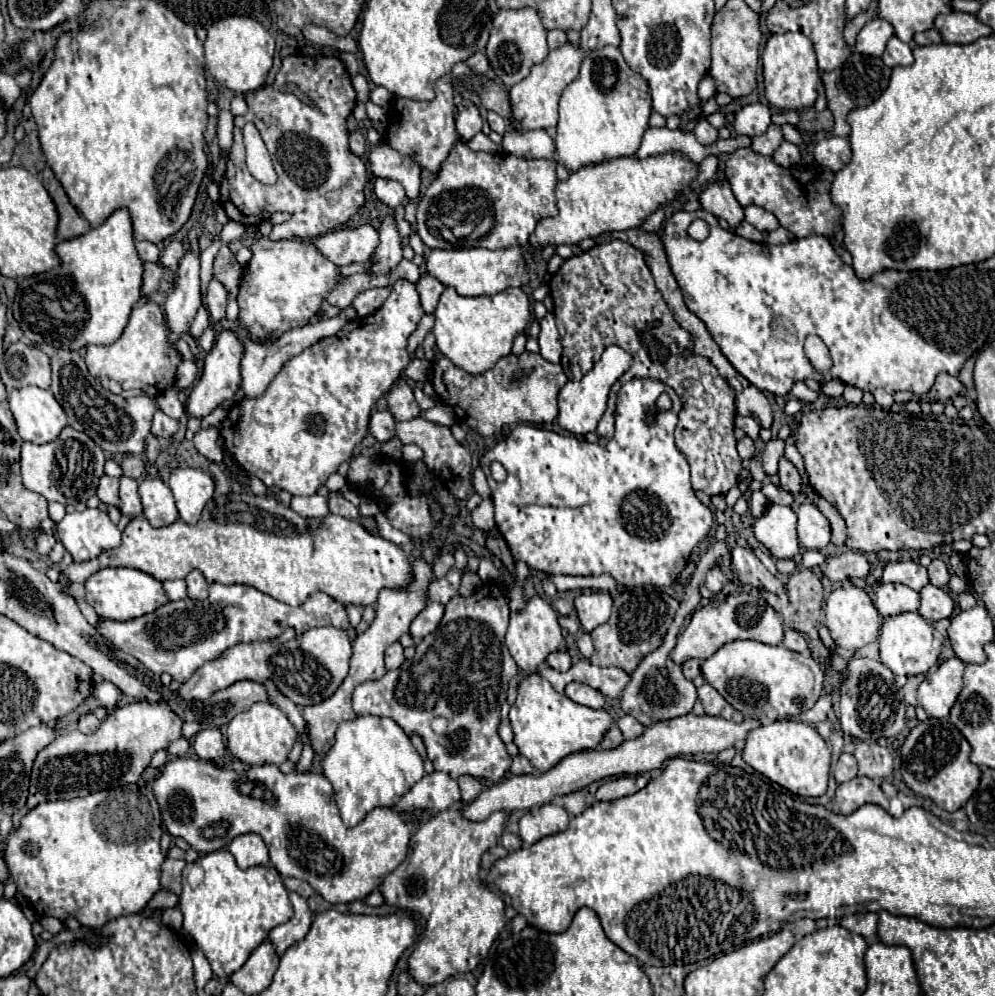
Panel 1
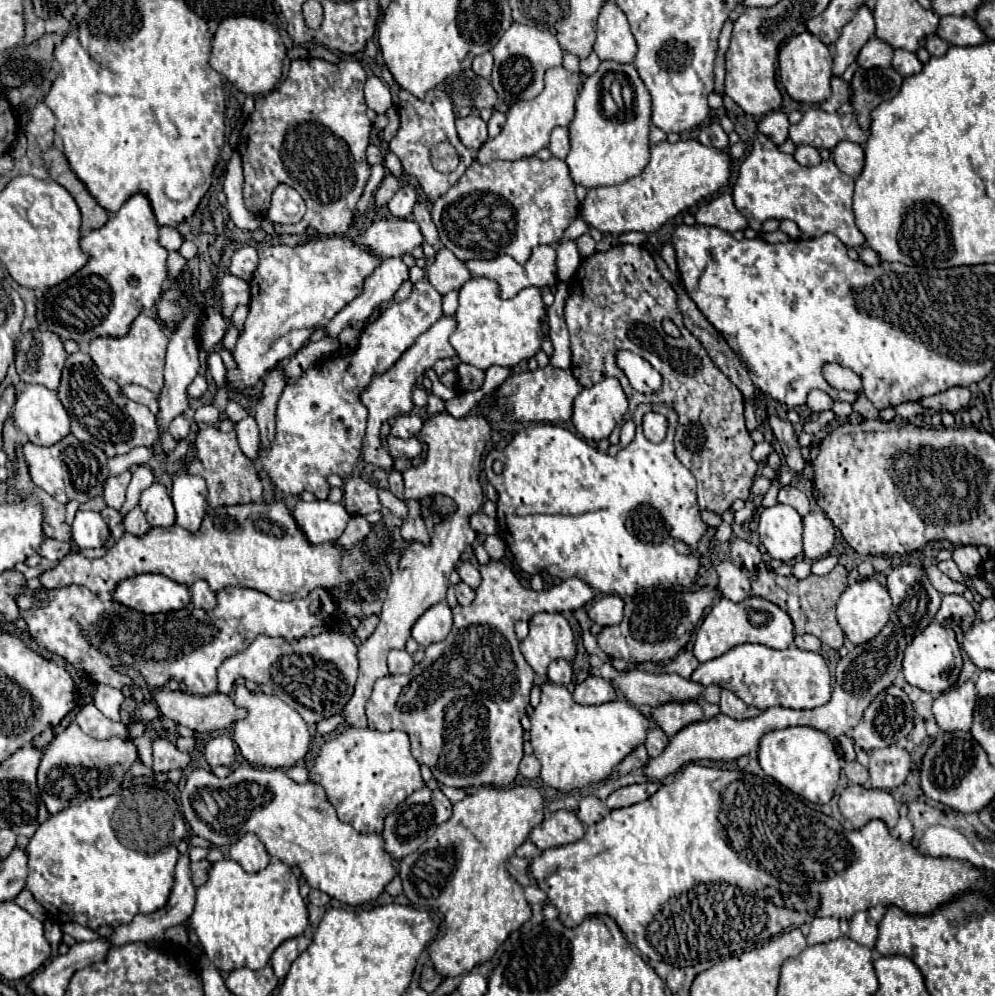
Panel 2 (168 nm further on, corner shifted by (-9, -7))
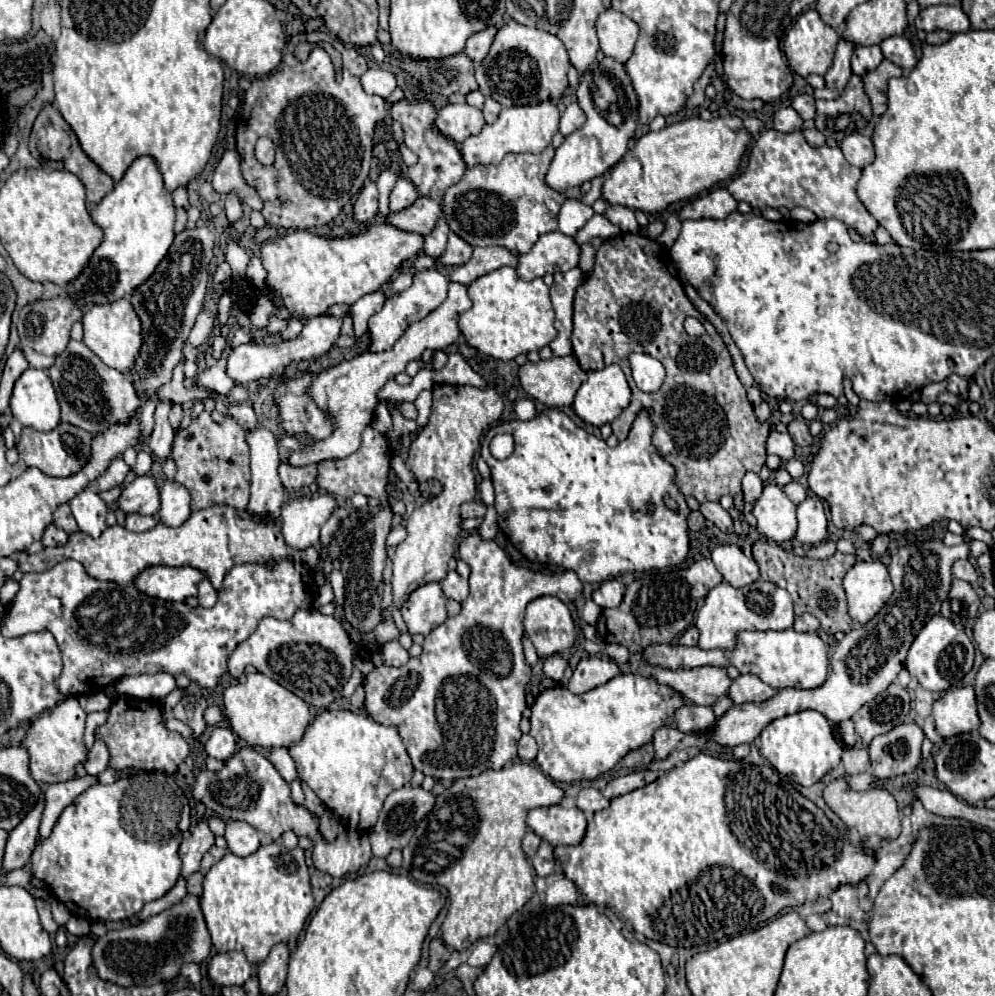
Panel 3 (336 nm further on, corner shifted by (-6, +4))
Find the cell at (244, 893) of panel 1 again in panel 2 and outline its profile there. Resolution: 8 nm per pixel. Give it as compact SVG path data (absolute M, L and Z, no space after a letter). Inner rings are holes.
M235 860L215 862L209 880L197 888L197 904L189 918L189 926L181 925L169 930L167 940L175 942L177 934L195 930L207 958L221 970L231 972L235 968L259 970L269 964L273 950L289 940L297 938L309 926L309 912L299 894L299 882L292 869L273 860L257 874L247 874Z

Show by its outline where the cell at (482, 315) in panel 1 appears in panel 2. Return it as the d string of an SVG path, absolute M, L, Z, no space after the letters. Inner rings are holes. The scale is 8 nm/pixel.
M471 278L459 290L459 308L455 312L457 330L451 334L451 346L461 362L477 366L481 370L497 364L513 368L521 360L533 358L541 350L541 342L547 334L543 318L547 318L541 290L531 286L521 290L515 298L503 300L499 296L499 284L489 278Z

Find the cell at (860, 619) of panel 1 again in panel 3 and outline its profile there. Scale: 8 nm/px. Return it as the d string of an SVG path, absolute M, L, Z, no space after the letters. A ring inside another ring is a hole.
M858 561L844 577L844 591L850 617L864 625L890 599L892 583L888 569L880 561Z

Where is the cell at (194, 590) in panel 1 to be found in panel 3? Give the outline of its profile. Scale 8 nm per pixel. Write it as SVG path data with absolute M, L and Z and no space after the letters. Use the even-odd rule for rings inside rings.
M208 579L200 581L200 585L198 585L198 603L202 607L214 607L216 605L216 589L212 587L212 583Z

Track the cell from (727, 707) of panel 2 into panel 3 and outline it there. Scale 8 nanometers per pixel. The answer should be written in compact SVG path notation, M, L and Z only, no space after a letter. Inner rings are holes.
M740 675L738 679L732 681L728 697L736 705L742 705L742 703L750 703L750 701L766 701L774 693L776 691L772 687L768 687L766 683L762 683L756 675Z

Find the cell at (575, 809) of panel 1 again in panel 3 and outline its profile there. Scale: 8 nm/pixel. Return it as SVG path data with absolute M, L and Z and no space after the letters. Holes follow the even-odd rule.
M586 787L578 793L578 801L576 801L576 807L582 809L588 817L594 815L596 811L600 809L606 809L608 807L608 799L602 797L602 793L594 787Z

